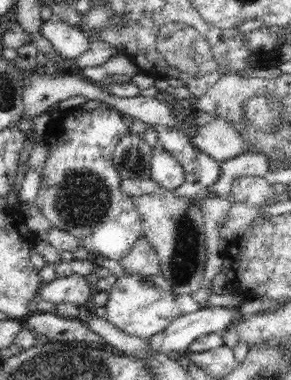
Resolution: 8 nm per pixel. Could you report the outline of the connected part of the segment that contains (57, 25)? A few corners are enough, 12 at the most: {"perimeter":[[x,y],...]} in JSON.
{"perimeter":[[56,18],[39,31],[61,58],[76,59],[89,49],[85,30]]}

